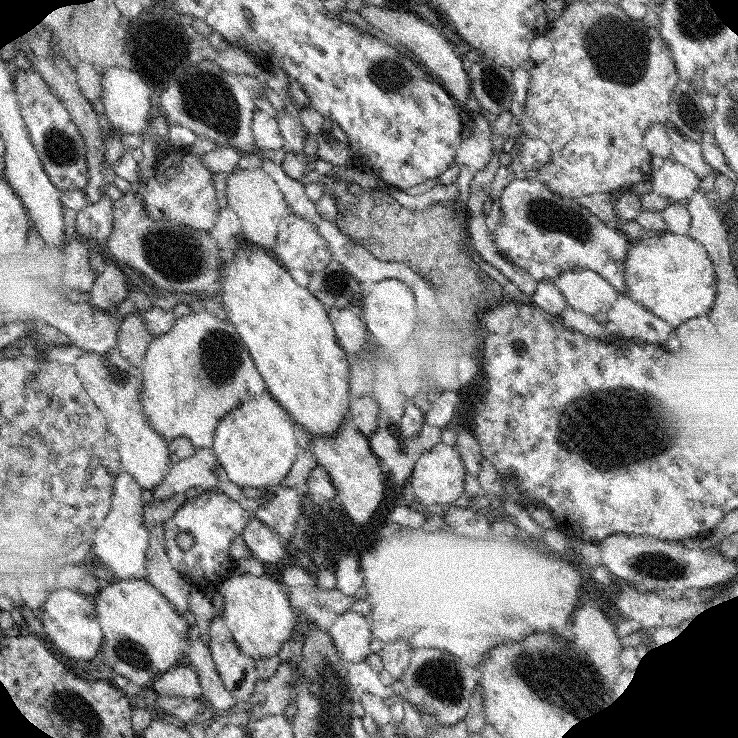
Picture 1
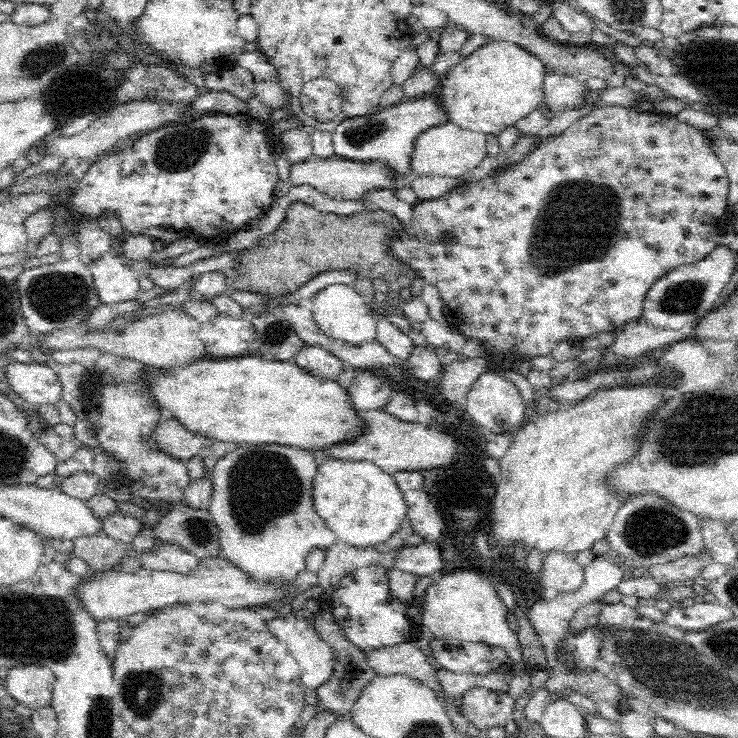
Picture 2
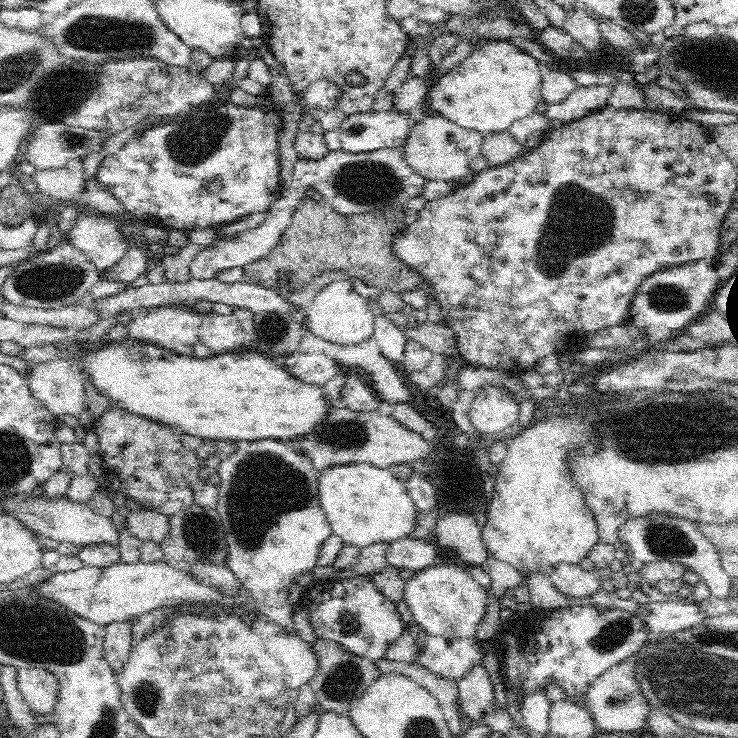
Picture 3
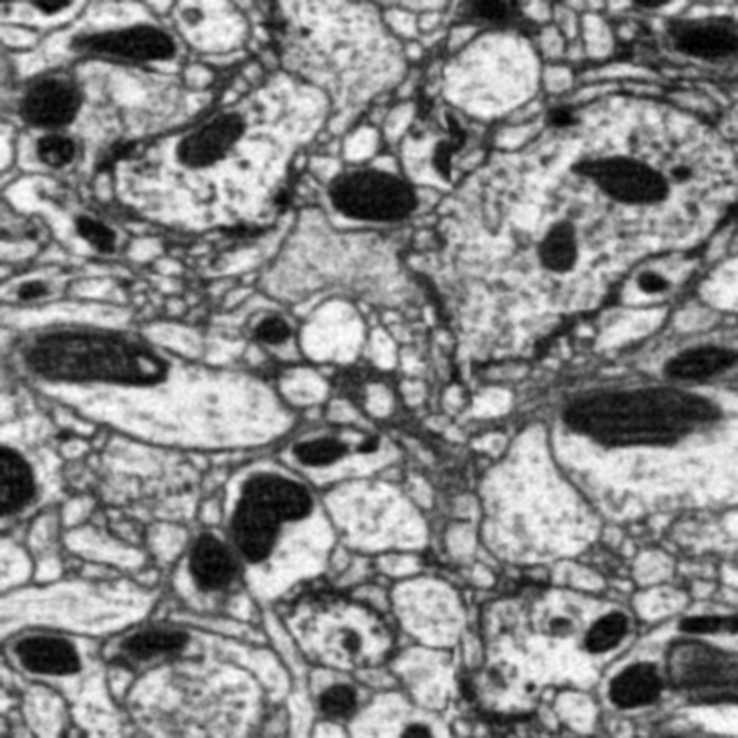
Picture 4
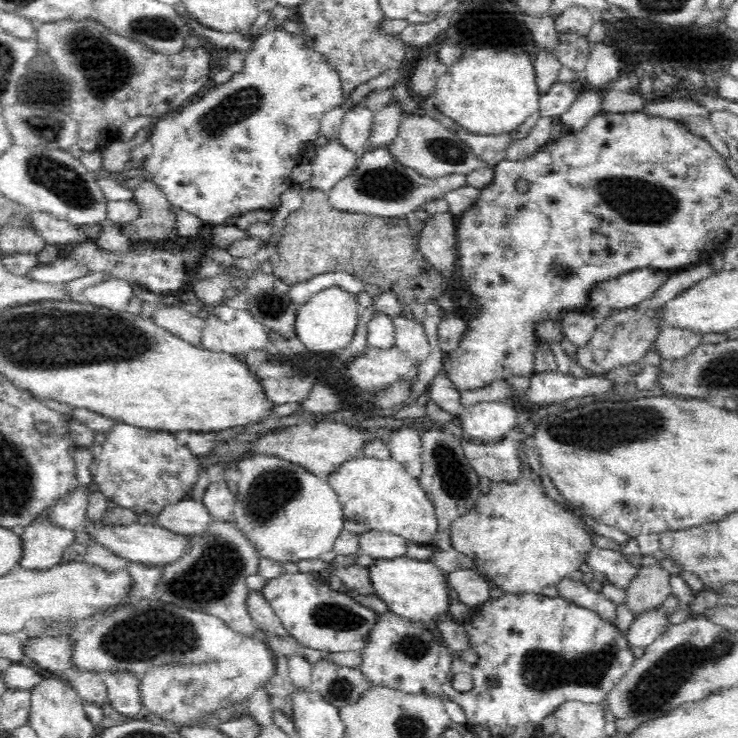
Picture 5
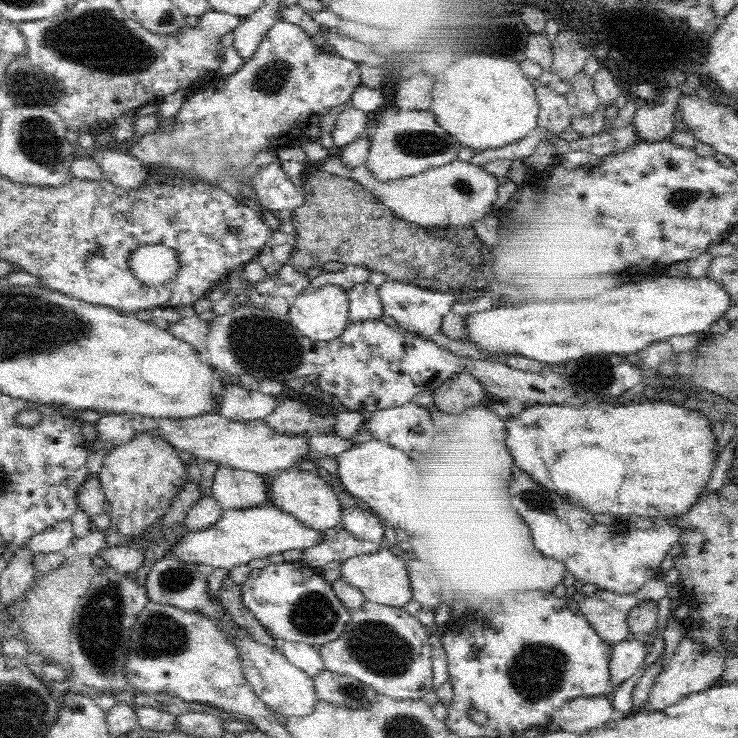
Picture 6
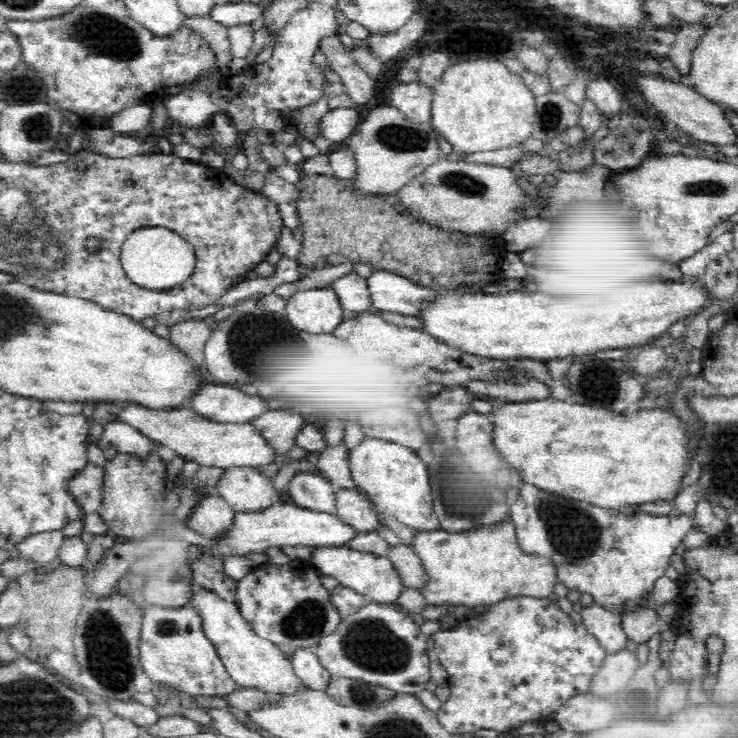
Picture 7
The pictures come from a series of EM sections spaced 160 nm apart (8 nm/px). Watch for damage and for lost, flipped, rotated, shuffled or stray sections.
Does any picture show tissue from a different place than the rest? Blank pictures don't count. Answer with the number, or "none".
none

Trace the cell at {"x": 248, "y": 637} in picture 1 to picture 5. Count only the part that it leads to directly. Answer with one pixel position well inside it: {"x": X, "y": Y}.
{"x": 416, "y": 590}

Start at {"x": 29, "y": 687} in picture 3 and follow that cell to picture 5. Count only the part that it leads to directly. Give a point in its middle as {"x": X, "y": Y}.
{"x": 56, "y": 713}

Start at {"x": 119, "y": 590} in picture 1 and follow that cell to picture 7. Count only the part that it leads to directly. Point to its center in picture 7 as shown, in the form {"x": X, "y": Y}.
{"x": 402, "y": 737}

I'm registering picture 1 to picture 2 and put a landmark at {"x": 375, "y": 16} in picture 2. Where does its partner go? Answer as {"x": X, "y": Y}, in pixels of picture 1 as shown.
{"x": 637, "y": 140}

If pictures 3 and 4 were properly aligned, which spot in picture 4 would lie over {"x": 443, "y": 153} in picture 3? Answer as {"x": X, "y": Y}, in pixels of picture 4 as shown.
{"x": 442, "y": 167}

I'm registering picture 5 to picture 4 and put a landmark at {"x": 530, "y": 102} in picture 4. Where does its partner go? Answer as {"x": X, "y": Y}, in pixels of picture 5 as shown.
{"x": 529, "y": 116}

